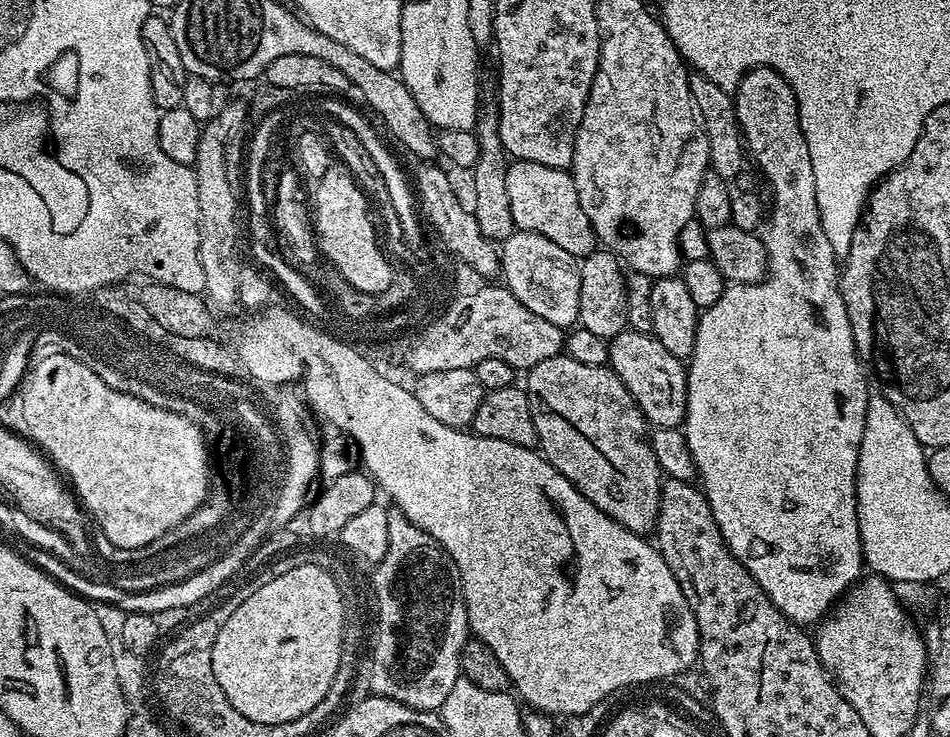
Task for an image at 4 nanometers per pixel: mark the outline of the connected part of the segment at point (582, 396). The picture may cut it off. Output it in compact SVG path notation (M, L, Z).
M561 354L554 358L546 358L546 362L538 362L538 366L527 369L526 376L528 376L526 391L530 402L530 414L534 414L534 430L538 430L538 438L540 439L538 448L542 455L551 462L554 470L558 470L563 474L587 500L594 502L594 506L598 506L598 510L602 510L610 518L614 518L614 522L626 526L626 530L631 532L651 533L656 527L656 519L658 518L662 473L658 462L654 458L654 450L648 441L650 425L644 419L640 407L634 402L630 390L626 390L626 386L622 386L618 374L614 374L611 368L607 366L585 366L583 362L574 362L574 358Z

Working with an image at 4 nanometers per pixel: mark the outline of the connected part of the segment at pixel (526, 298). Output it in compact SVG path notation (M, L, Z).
M519 230L513 232L509 240L503 241L499 256L503 283L514 294L514 298L518 298L522 306L526 306L526 310L534 310L534 314L546 318L546 322L554 322L554 326L565 330L571 329L579 321L578 290L582 290L582 282L577 257L566 254L562 246L550 242L550 238L542 238L542 234Z

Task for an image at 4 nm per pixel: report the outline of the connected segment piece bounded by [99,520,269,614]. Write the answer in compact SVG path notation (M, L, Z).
M252 520L249 529L238 537L236 543L228 549L228 552L218 557L208 567L208 572L202 570L203 575L196 577L195 580L190 580L182 585L172 584L162 588L150 589L148 592L127 592L126 590L116 589L111 582L108 582L104 588L100 587L99 603L113 604L129 614L159 614L158 612L168 612L171 608L188 608L191 604L196 604L199 600L206 599L211 592L218 591L239 568L243 569L248 563L248 556L259 548L268 535L268 520L264 520L264 524L257 524Z

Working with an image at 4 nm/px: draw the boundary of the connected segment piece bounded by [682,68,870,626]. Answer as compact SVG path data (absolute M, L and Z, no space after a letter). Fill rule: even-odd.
M752 68L752 69L751 69L751 70L749 70L749 71L748 71L748 72L745 72L745 74L744 74L744 77L743 77L743 78L741 78L741 80L740 80L740 84L739 84L739 85L738 85L738 86L737 86L737 87L736 87L736 90L735 90L735 93L734 93L734 99L735 99L735 104L736 104L736 116L737 116L737 123L738 123L738 124L739 124L739 125L740 125L740 135L742 135L742 136L743 136L743 143L744 143L744 144L745 144L745 145L746 145L746 148L747 148L747 151L748 151L748 152L749 152L749 153L750 153L750 156L751 156L751 159L752 159L752 156L753 156L753 158L754 158L754 159L756 159L756 164L757 164L757 165L756 165L756 164L755 164L755 167L756 167L756 168L757 168L757 169L758 169L758 171L759 171L759 173L760 173L760 175L761 175L761 176L763 176L763 177L764 177L764 179L765 179L765 181L766 181L766 188L767 188L767 191L768 191L768 192L769 192L769 193L770 193L770 192L771 192L771 191L772 191L772 204L771 204L771 200L770 200L770 215L769 215L769 216L768 216L768 217L767 217L767 219L765 219L765 221L764 221L764 223L763 223L763 225L762 225L762 227L761 227L761 229L760 229L760 231L759 231L759 233L758 233L758 235L759 235L759 238L760 238L760 241L761 241L761 242L763 242L763 244L764 244L764 245L765 245L765 246L766 246L766 254L767 254L767 255L768 255L768 270L767 270L767 273L766 273L766 275L765 275L765 277L764 277L764 279L763 279L763 280L760 280L760 281L758 281L758 282L757 282L757 284L732 284L732 285L731 285L731 286L728 286L728 287L725 287L725 290L724 290L724 293L723 293L723 294L722 294L722 298L718 298L718 302L714 302L714 306L710 306L710 307L709 307L709 308L705 308L705 309L703 309L703 311L701 311L701 313L700 313L700 321L699 321L699 322L698 322L698 330L697 330L697 331L696 331L696 341L695 341L695 342L694 342L694 350L693 350L693 351L692 351L692 355L691 355L691 357L690 357L690 359L689 359L689 360L688 360L688 361L687 361L687 364L686 364L686 367L687 367L687 369L688 369L688 393L687 393L687 394L686 394L686 418L685 418L685 419L684 419L684 422L683 422L683 425L682 425L682 431L683 431L683 434L684 434L684 437L685 437L685 438L686 438L686 442L687 442L687 443L688 443L688 449L689 449L689 450L690 450L690 454L691 454L691 455L692 455L692 461L693 461L693 462L694 462L694 466L695 466L695 467L696 467L696 476L697 476L697 477L698 477L698 484L699 484L699 487L700 487L700 488L701 488L701 489L702 489L702 491L703 491L703 494L704 494L704 497L706 497L706 499L708 499L708 505L709 505L709 506L710 506L710 510L711 510L711 511L712 511L712 513L713 513L713 514L714 514L714 522L718 522L718 530L719 530L719 531L720 531L720 533L721 533L721 534L722 534L722 538L723 538L723 539L724 539L724 541L725 541L725 542L726 542L726 546L727 546L727 547L728 547L728 548L729 548L729 550L731 550L731 552L732 552L732 553L733 553L733 554L734 554L734 558L738 558L738 562L742 562L742 566L743 566L743 567L744 567L744 569L746 569L746 571L748 571L748 572L749 572L749 573L750 573L750 574L751 574L751 575L752 575L752 577L753 577L753 578L754 578L754 582L758 582L758 586L762 586L762 590L763 590L763 591L764 591L764 593L765 593L765 594L766 594L766 595L767 595L767 596L768 596L768 597L769 597L769 598L770 598L770 602L774 602L774 606L778 606L778 610L779 610L779 611L780 611L780 612L781 612L781 613L782 613L782 614L783 614L783 615L784 615L784 616L785 616L785 617L786 617L786 618L787 618L787 619L788 619L788 620L791 620L791 621L792 621L792 623L794 623L794 624L799 624L799 625L801 625L801 626L809 626L809 625L808 625L808 624L812 624L812 623L813 623L813 624L812 624L812 625L815 625L815 624L816 624L816 623L817 623L817 622L819 622L819 621L821 621L821 620L823 620L823 619L824 619L824 617L825 617L825 616L827 616L827 615L828 615L828 613L829 613L829 612L831 612L831 611L832 611L832 609L833 609L833 607L834 607L834 605L835 605L835 604L836 604L836 603L837 603L837 601L839 601L839 599L840 599L840 597L841 597L841 596L843 596L843 595L844 595L844 593L845 593L845 592L847 592L847 591L848 591L848 589L849 589L849 588L851 588L851 587L852 587L852 585L853 585L853 584L855 584L855 583L857 583L857 581L859 581L859 580L860 580L860 579L861 579L861 576L862 576L862 573L863 573L863 572L864 572L864 571L865 571L865 568L866 568L866 565L865 565L865 563L864 563L864 551L863 551L863 550L862 550L862 541L861 541L861 540L860 540L860 531L859 531L859 530L858 530L858 506L857 506L857 505L856 505L856 471L857 471L857 470L858 470L858 454L859 454L859 453L860 453L860 447L861 447L861 446L862 446L862 430L866 430L866 410L867 410L867 409L868 409L868 398L869 398L869 395L870 395L870 389L868 389L868 376L869 376L869 373L868 373L868 372L867 372L867 371L866 371L866 368L865 368L865 372L866 372L866 373L864 373L864 368L863 368L863 366L862 366L862 365L860 365L860 359L861 359L861 360L862 360L862 356L861 356L861 353L860 353L860 352L859 352L859 351L858 351L858 349L857 349L857 347L856 347L856 343L855 343L855 342L854 342L854 334L853 334L853 333L852 333L852 327L851 327L851 326L850 326L850 314L849 314L849 313L848 313L848 311L847 311L847 310L846 310L846 302L845 302L845 301L844 301L844 299L843 299L843 298L842 298L842 294L841 294L841 293L840 293L840 273L841 273L841 269L840 269L840 268L839 268L839 267L838 267L838 257L837 257L837 254L836 254L836 252L835 252L835 251L834 251L834 249L832 249L832 247L831 247L831 246L830 246L830 242L829 242L829 241L827 241L827 239L826 239L826 232L825 232L825 231L824 231L824 230L822 230L822 220L821 220L821 218L820 218L820 215L819 215L819 214L818 214L818 198L817 198L817 197L816 197L816 187L815 187L815 186L814 186L814 166L810 166L810 146L806 146L806 138L805 138L805 137L804 137L804 135L803 135L803 134L802 134L802 126L801 126L801 125L800 125L800 115L799 115L799 114L798 114L798 102L797 102L797 101L796 101L796 95L795 95L795 94L794 94L794 90L790 90L790 82L786 82L786 78L782 78L782 74L778 74L778 73L777 73L777 72L775 72L775 71L774 71L774 69L773 69L773 68Z

